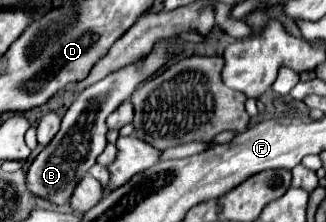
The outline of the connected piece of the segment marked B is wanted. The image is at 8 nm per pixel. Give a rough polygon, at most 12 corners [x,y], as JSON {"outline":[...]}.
{"outline":[[176,41],[86,87],[26,171],[30,193],[66,205],[106,147],[106,117]]}

